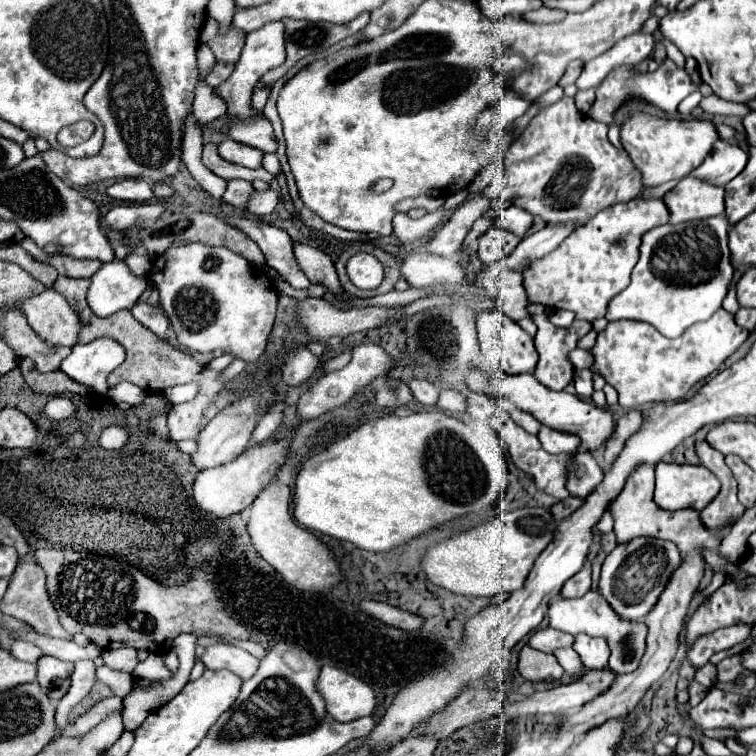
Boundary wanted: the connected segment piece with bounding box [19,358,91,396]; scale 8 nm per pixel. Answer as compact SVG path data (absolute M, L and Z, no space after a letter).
M23 358L19 362L19 370L23 372L23 378L31 386L31 390L39 392L39 394L51 394L53 396L53 394L65 394L65 392L73 392L73 394L89 394L91 392L83 384L71 380L61 370L55 370L55 372L49 372L49 374L41 374L35 368L33 360L27 360L27 358Z

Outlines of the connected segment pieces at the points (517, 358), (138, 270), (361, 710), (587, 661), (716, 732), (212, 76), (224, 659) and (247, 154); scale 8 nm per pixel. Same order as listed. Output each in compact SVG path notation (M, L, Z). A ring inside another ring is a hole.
M501 308L477 314L477 332L479 332L481 354L487 358L493 370L501 370L507 374L523 374L535 370L537 352L533 346L533 338L527 332L523 332L511 318L507 318Z
M129 254L125 258L125 264L129 266L129 270L135 276L147 276L147 272L151 270L151 256L143 256L143 254Z
M323 668L317 680L317 692L327 704L333 720L351 722L369 716L375 708L375 694L371 686L339 668Z
M577 634L573 650L581 656L581 662L587 668L599 670L599 668L607 666L609 644L603 638L593 638L593 636L587 636L587 634Z
M720 728L720 729L711 729L711 730L704 730L703 734L706 737L719 739L724 742L727 738L735 738L737 732L733 728Z
M216 62L211 72L208 74L206 78L206 82L212 88L216 88L229 78L233 70L234 70L233 64L225 64L223 62Z
M225 644L207 646L203 652L203 664L209 670L221 670L221 668L231 670L243 680L251 678L259 668L259 660L255 656L251 656L241 648L225 646Z
M225 138L219 144L219 156L231 164L239 164L245 168L259 168L263 152L259 152L257 148L251 148L251 146L243 146L231 138Z

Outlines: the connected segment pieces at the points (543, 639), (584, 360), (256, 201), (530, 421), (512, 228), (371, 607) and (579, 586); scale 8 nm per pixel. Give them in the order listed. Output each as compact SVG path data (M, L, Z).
M545 628L545 630L537 630L529 642L531 648L541 650L541 652L553 652L555 648L563 648L563 646L571 646L573 644L573 636L571 634L563 634L555 628Z
M577 348L573 354L569 354L569 360L573 362L573 366L575 366L577 370L581 370L581 368L591 370L591 366L593 366L593 356L591 356L588 350L581 348Z
M265 190L265 192L253 192L253 198L249 202L249 212L255 214L257 218L263 218L267 214L271 214L277 206L277 192L275 190Z
M519 408L507 410L507 414L509 414L523 430L527 430L527 432L531 432L531 434L537 434L539 428L541 428L541 424L535 420L535 416L527 416L527 412L519 412Z
M511 206L511 208L507 208L503 214L501 214L501 218L497 218L495 220L495 224L499 226L499 228L505 228L505 230L509 230L509 232L513 232L515 236L525 236L525 232L531 228L531 224L533 224L533 216L529 214L529 212L523 212L523 208L519 208L519 206Z
M363 600L361 610L365 614L369 614L371 618L375 618L387 626L399 628L399 630L419 630L423 624L421 616L415 616L411 612L405 612L401 608L395 608L391 604L383 604L383 602L375 602L375 600Z
M585 566L581 572L571 576L571 580L567 580L563 584L561 596L563 598L577 598L577 596L583 596L589 590L591 590L591 568Z

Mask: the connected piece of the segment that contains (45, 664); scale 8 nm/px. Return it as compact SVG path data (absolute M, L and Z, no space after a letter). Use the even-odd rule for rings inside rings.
M41 656L37 660L37 684L51 700L61 700L69 688L69 676L73 672L71 662L63 662L53 656Z

